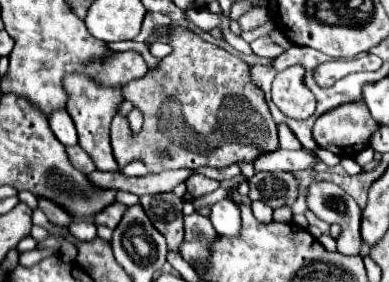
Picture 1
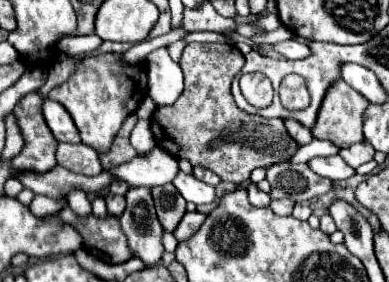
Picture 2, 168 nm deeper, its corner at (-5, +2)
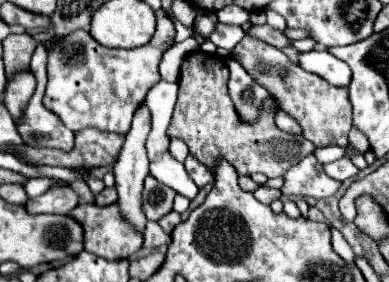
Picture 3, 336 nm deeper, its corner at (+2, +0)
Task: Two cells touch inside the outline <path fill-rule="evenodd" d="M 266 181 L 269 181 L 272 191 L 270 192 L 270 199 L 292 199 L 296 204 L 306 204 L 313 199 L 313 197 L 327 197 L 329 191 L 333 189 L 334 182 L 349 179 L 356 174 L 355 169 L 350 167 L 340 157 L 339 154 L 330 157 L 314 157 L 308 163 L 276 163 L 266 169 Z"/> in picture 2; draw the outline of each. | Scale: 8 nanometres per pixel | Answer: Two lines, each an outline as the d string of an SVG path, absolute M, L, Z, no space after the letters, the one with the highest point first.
M339 154L330 157L314 157L308 162L311 170L317 175L331 179L331 181L342 181L356 174L355 169L350 167Z
M276 163L266 169L266 181L269 181L272 191L270 192L270 199L292 199L296 204L306 204L310 201L307 199L313 199L313 197L327 197L329 191L334 187L334 181L329 178L317 175L309 167L308 163Z

